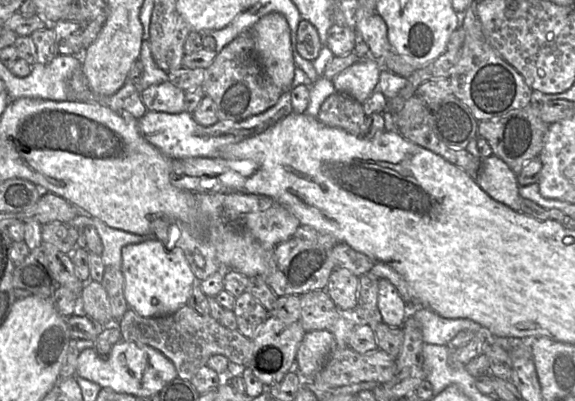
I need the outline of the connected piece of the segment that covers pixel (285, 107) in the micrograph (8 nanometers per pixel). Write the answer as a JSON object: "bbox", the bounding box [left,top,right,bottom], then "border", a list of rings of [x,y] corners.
{"bbox":[138,91,293,160],"border":[[[284,91],[273,107],[240,122],[219,120],[216,124],[205,127],[187,111],[178,114],[147,111],[139,120],[138,127],[147,141],[170,159],[181,160],[197,156],[217,157],[218,152],[224,147],[266,131],[293,112],[291,93]]]}

